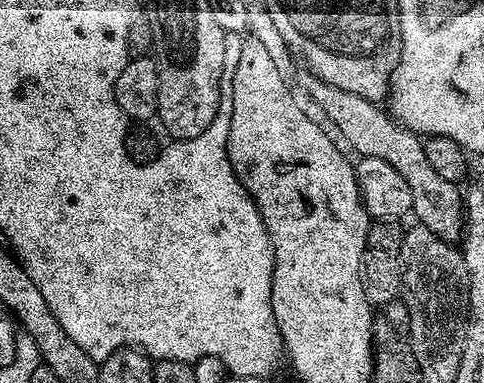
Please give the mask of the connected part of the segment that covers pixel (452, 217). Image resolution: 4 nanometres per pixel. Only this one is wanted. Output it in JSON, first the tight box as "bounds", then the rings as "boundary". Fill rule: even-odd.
{"bounds":[299,73,463,244],"boundary":[[[312,73],[302,74],[299,83],[335,121],[336,127],[347,137],[358,156],[379,157],[379,161],[387,161],[395,173],[403,176],[407,189],[411,189],[412,214],[417,215],[416,222],[431,229],[431,233],[439,238],[456,244],[463,234],[463,191],[458,184],[446,181],[435,173],[435,169],[431,169],[422,136],[402,127],[384,106],[355,97],[355,93],[347,93],[347,89],[335,89],[335,85],[324,83]]]}

